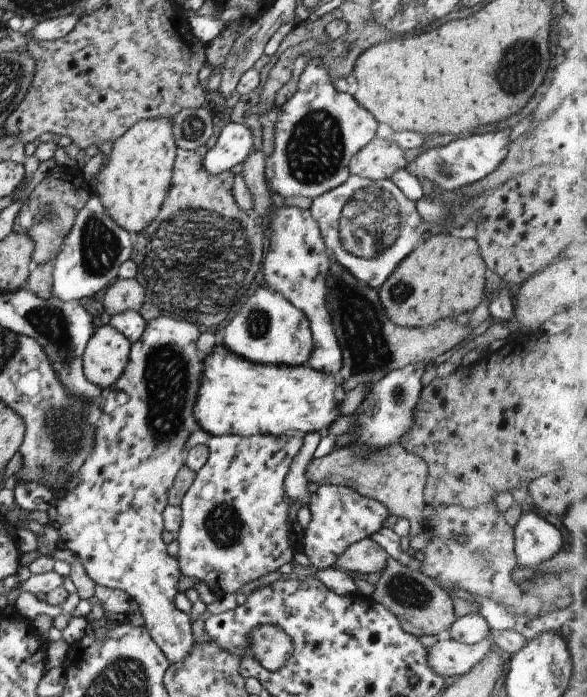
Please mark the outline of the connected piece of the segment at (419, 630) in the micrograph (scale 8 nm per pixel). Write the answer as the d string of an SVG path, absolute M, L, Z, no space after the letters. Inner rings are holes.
M392 557L388 558L386 568L381 573L372 597L400 620L405 633L415 637L434 636L444 630L450 630L452 624L456 622L454 607L447 590L438 586L431 576L424 576L418 570L402 566Z

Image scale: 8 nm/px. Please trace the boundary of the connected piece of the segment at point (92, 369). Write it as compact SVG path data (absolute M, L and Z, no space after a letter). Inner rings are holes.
M112 325L98 327L82 355L84 376L102 390L114 386L128 364L131 345Z

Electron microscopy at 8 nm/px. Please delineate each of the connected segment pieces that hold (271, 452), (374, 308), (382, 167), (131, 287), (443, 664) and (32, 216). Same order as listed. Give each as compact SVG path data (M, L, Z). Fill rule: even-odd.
M257 434L249 437L226 435L209 437L209 457L206 464L196 471L190 490L181 502L182 522L178 531L180 572L184 576L204 582L218 598L227 592L238 592L246 584L294 562L296 549L288 536L288 508L293 500L284 492L284 478L292 460L300 452L301 434L274 436Z
M332 259L328 270L328 294L326 302L332 314L334 334L343 351L343 368L338 377L346 390L367 383L382 380L388 372L404 368L416 362L427 363L429 360L442 356L454 348L475 328L468 325L465 315L463 318L444 318L433 325L425 327L403 327L394 324L381 304L379 293L372 290L365 282L354 278L347 269L340 268L338 261Z
M372 138L350 161L350 174L370 180L388 180L399 168L405 168L404 151L390 138Z
M118 278L104 290L102 298L102 304L110 316L125 310L139 311L145 301L145 292L135 278Z
M488 634L480 642L468 645L458 640L437 640L428 648L428 666L434 670L434 674L442 678L450 678L460 674L466 674L472 666L475 666L494 647L492 635Z
M58 165L52 167L43 180L30 192L30 196L14 220L15 232L26 232L34 240L32 253L32 264L38 265L42 262L53 262L62 248L64 238L72 230L74 220L78 212L86 206L92 191L86 183L82 167Z

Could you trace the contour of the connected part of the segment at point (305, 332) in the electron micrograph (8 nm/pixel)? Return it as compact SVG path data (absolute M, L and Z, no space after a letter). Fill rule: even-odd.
M264 285L244 302L238 314L218 336L218 343L228 352L262 365L304 366L314 350L314 340L304 312L282 294Z

